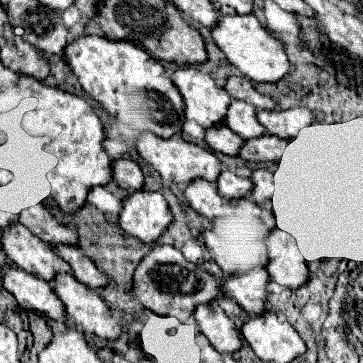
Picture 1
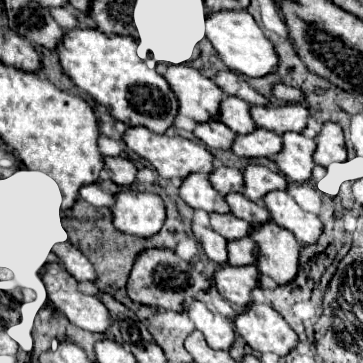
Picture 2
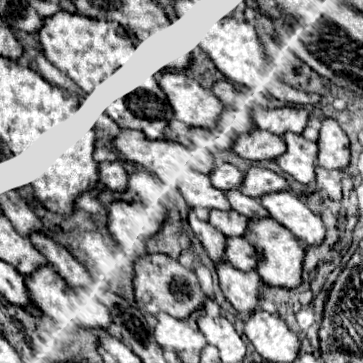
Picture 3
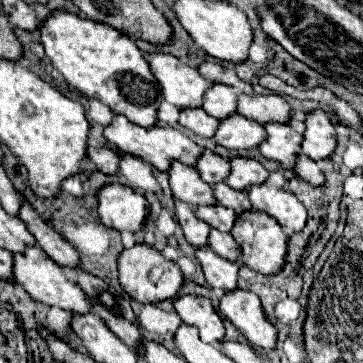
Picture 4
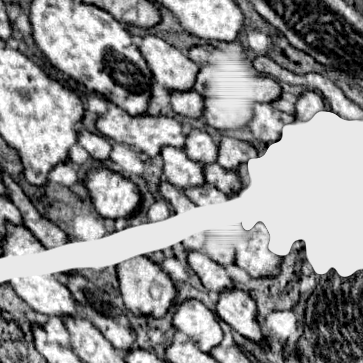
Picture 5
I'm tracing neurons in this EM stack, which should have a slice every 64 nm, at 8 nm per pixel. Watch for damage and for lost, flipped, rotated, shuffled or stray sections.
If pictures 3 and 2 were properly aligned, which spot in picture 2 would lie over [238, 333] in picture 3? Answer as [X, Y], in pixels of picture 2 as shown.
[222, 315]

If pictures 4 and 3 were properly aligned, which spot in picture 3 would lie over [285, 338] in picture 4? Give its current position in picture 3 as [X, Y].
[296, 347]

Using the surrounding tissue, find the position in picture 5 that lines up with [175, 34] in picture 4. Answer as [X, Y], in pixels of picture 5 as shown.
[173, 24]

